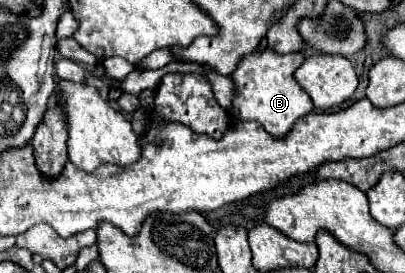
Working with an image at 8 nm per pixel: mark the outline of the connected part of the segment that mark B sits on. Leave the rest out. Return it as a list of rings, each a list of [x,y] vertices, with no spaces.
[[[271,48],[255,50],[253,54],[241,58],[237,70],[229,76],[235,84],[233,108],[239,112],[241,120],[257,120],[267,132],[271,132],[271,136],[281,138],[291,130],[297,118],[309,114],[313,110],[313,102],[293,80],[293,72],[303,60],[301,52],[279,56],[279,52],[271,52]]]

